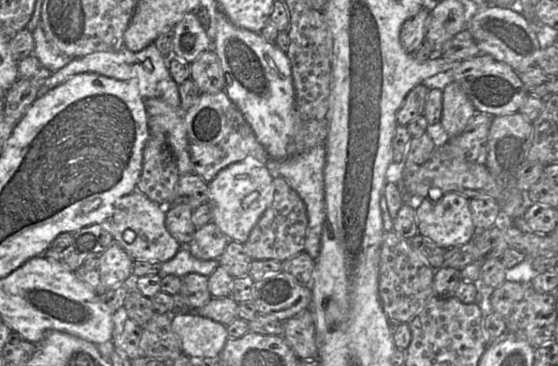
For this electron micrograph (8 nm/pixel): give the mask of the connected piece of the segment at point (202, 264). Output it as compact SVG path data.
M182 246L172 259L162 263L158 275L160 277L176 275L182 278L190 273L199 273L208 277L219 265L219 259L197 259Z

